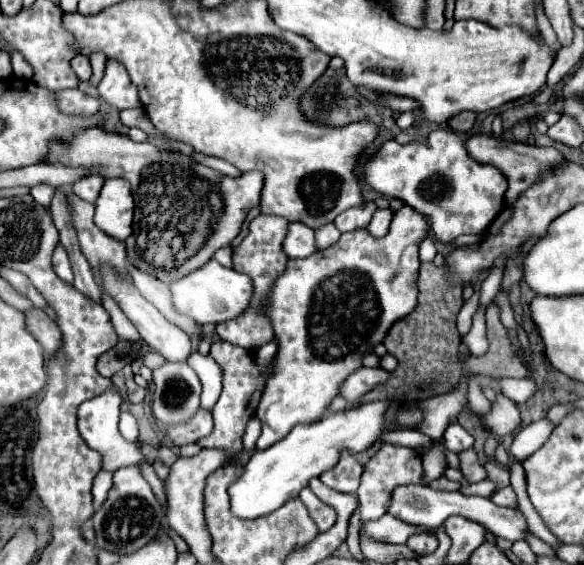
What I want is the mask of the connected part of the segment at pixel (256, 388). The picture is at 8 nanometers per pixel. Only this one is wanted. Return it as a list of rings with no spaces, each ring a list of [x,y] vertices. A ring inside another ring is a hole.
[[[222,340],[212,343],[210,354],[223,367],[225,377],[223,377],[222,381],[223,388],[221,395],[217,403],[215,403],[213,411],[211,411],[215,415],[215,429],[213,429],[211,435],[199,439],[197,445],[201,449],[225,449],[227,455],[231,455],[229,459],[233,459],[243,449],[241,435],[245,431],[247,421],[257,411],[257,405],[259,405],[261,395],[265,391],[267,379],[273,375],[273,361],[269,363],[267,371],[261,371],[261,367],[257,363],[257,357],[253,353],[247,355],[245,349],[239,349],[239,347]]]

